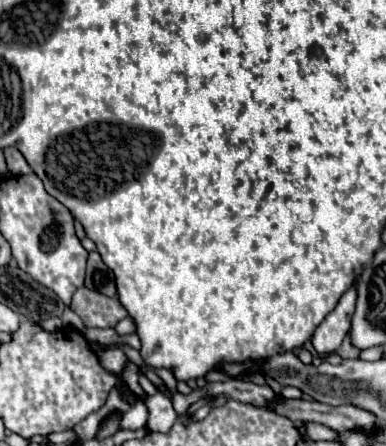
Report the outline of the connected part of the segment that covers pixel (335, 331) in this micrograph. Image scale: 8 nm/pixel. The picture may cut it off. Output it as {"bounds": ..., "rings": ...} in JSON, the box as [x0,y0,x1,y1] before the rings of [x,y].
{"bounds":[312,287,356,355],"rings":[[[352,287],[350,291],[346,291],[342,295],[342,299],[336,305],[336,309],[314,331],[312,345],[314,345],[316,353],[330,355],[330,353],[334,353],[340,347],[340,343],[348,335],[350,319],[352,319],[352,313],[354,313],[354,305],[356,305],[356,289]]]}

